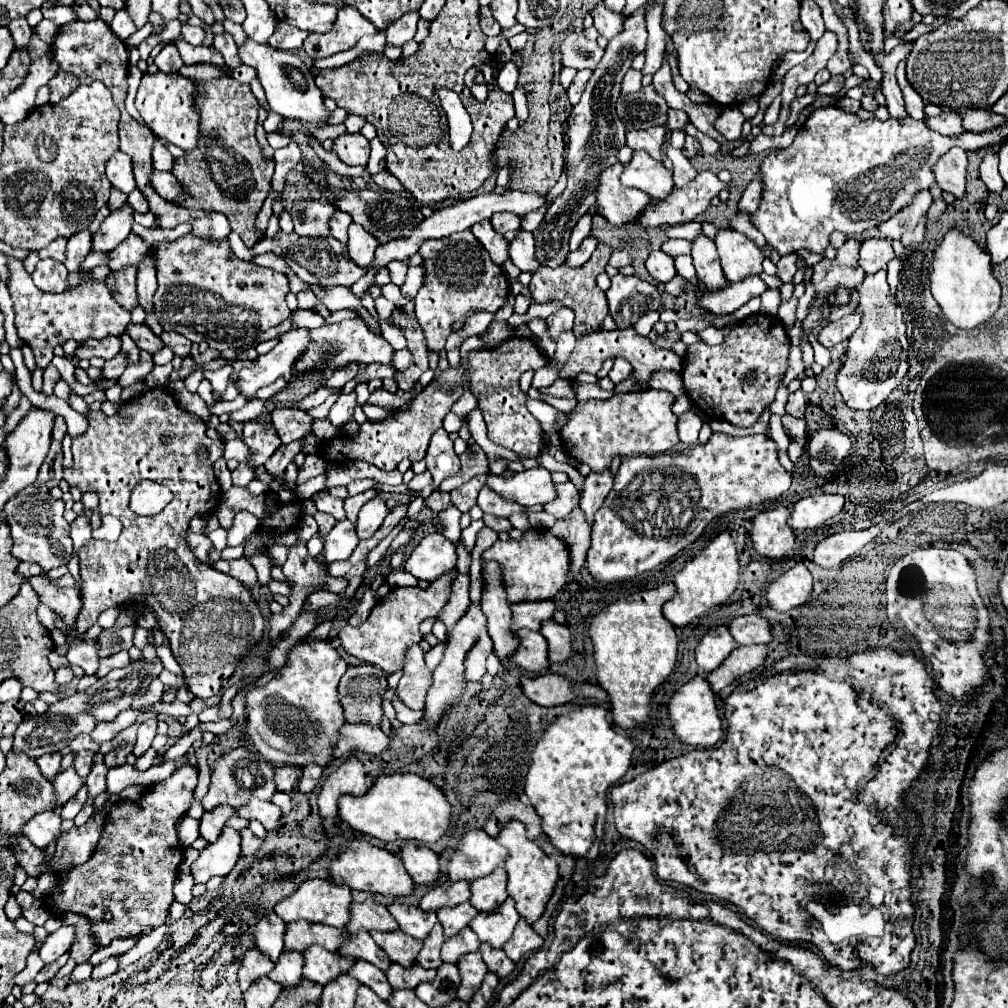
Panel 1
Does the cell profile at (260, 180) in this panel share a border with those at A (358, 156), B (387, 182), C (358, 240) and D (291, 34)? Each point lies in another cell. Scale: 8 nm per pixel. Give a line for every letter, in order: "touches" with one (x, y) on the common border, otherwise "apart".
A: apart
B: apart
C: apart
D: apart

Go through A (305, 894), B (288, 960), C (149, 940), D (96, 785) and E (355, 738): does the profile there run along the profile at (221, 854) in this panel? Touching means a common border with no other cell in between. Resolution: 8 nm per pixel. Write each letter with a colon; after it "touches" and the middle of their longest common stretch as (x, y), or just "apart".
A: apart
B: apart
C: apart
D: apart
E: apart

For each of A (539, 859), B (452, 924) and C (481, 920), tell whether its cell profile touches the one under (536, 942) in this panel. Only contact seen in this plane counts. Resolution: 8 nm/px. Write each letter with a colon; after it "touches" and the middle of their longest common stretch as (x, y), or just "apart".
A: touches (526, 921)
B: apart
C: touches (512, 933)

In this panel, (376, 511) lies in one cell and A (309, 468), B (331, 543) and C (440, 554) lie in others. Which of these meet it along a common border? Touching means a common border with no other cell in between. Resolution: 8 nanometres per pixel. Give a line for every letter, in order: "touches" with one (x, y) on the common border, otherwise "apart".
A: apart
B: touches (356, 532)
C: apart

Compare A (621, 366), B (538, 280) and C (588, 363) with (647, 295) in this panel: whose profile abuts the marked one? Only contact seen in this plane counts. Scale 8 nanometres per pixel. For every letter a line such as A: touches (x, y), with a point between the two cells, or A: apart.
A: apart
B: touches (606, 302)
C: touches (624, 328)

